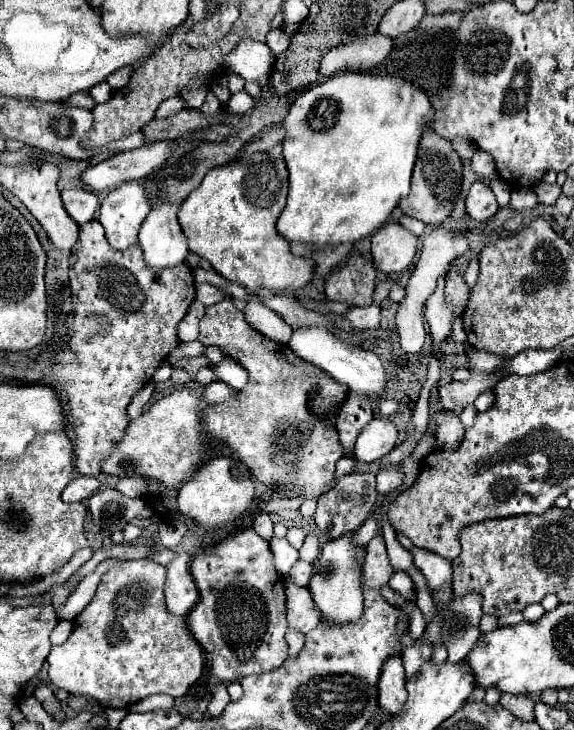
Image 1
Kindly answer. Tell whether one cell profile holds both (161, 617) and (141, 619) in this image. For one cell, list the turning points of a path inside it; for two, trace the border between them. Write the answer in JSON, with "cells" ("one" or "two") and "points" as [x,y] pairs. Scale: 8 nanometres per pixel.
{"cells":"one","points":[[151,611]]}

